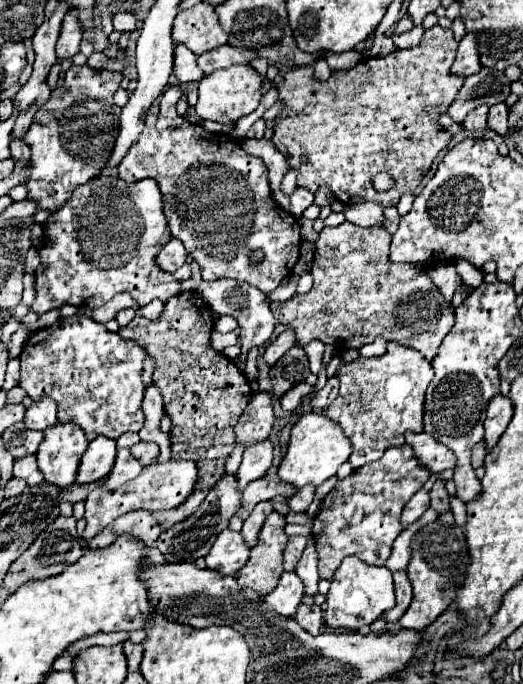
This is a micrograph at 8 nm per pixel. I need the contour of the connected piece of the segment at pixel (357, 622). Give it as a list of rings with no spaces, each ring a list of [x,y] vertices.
[[[348,556],[338,566],[332,586],[326,594],[326,612],[324,620],[330,628],[350,628],[360,630],[364,626],[370,626],[384,610],[394,606],[394,584],[392,584],[392,572],[386,566],[368,566],[366,562],[358,560],[356,556]]]

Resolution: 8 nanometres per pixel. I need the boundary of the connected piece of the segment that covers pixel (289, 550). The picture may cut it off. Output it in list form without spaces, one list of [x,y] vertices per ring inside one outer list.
[[[290,536],[286,550],[284,550],[284,570],[294,570],[304,546],[306,546],[308,538],[306,536]]]

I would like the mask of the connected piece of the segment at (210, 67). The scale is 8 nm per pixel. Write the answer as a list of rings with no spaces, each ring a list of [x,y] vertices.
[[[222,46],[214,48],[210,52],[204,52],[198,56],[198,66],[204,70],[204,74],[212,74],[216,70],[234,66],[234,64],[248,64],[254,58],[254,52],[246,48],[232,48],[232,46]]]

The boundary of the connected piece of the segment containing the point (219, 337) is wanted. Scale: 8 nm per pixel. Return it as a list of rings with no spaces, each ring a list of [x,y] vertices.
[[[212,332],[212,346],[218,350],[218,352],[222,352],[226,346],[232,346],[232,344],[238,344],[238,336],[236,336],[236,332],[228,332],[228,334],[220,334],[220,332]]]

